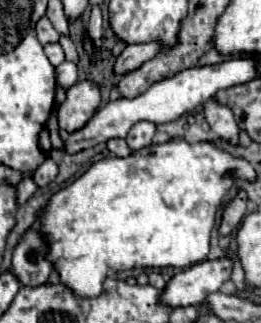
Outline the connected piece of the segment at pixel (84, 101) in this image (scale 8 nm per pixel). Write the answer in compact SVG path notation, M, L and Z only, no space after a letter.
M89 80L77 82L67 90L67 96L59 106L59 128L67 132L83 128L87 120L95 114L99 102L101 94L93 82Z

